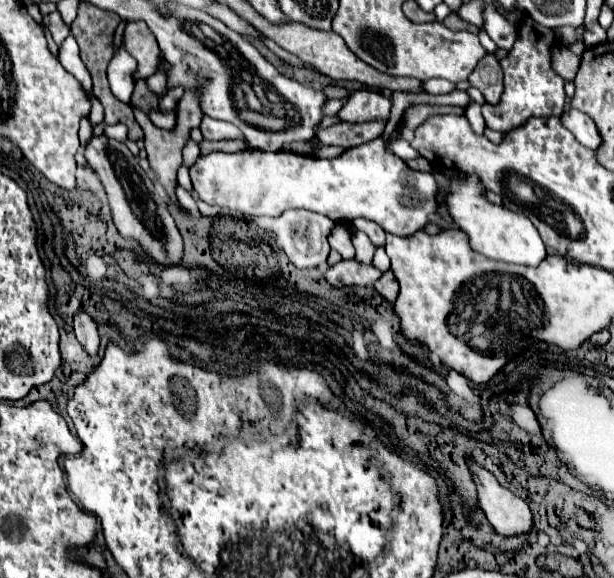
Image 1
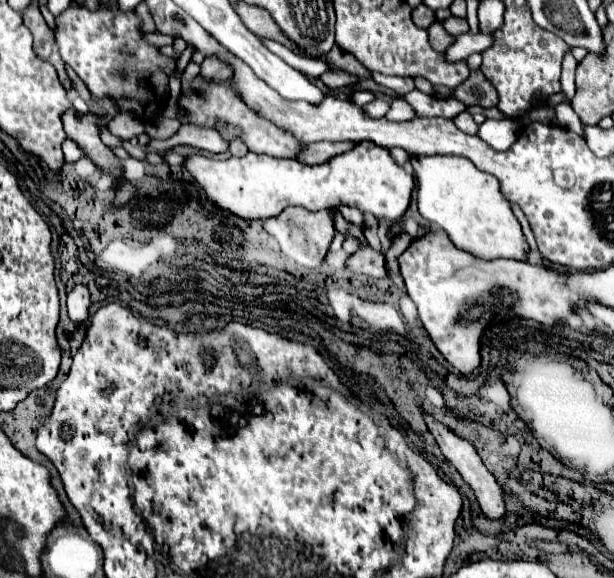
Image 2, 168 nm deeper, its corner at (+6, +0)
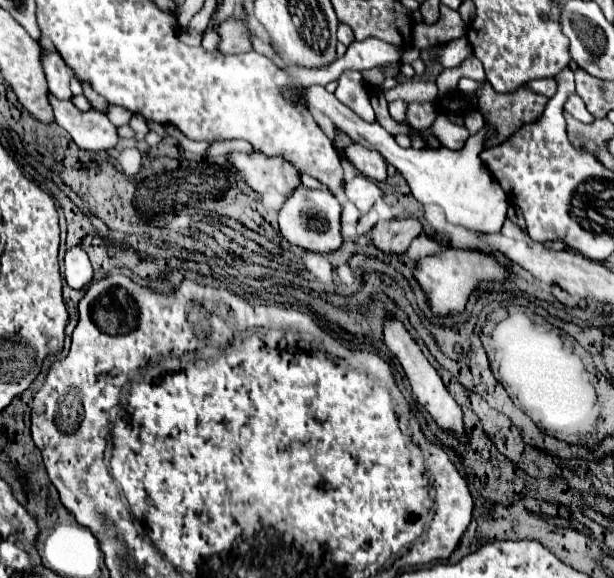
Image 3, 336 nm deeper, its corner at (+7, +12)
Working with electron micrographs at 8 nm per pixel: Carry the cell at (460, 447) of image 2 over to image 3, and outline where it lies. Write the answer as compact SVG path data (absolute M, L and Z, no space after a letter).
M386 316L386 322L384 322L384 344L390 348L390 352L398 358L398 362L402 364L408 380L410 380L410 386L412 386L412 392L416 394L418 402L426 402L426 410L432 414L432 418L436 420L436 424L440 428L446 428L450 432L454 432L462 442L468 440L466 432L464 432L464 426L462 426L462 410L460 406L454 402L454 398L448 394L442 378L438 376L438 372L434 370L434 366L426 360L426 356L422 354L420 346L416 344L416 340L408 334L406 326L394 318L394 316Z

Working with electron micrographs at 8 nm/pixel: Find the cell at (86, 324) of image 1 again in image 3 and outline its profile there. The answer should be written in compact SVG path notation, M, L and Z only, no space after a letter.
M80 244L68 248L64 260L66 260L64 276L66 276L66 282L70 288L80 290L82 286L86 286L92 280L92 264L90 264L86 250Z

